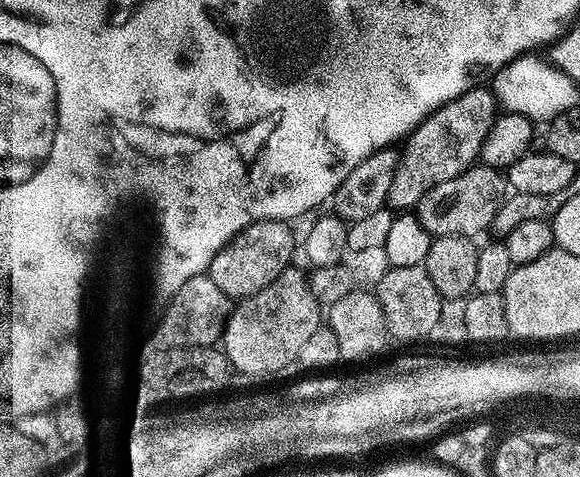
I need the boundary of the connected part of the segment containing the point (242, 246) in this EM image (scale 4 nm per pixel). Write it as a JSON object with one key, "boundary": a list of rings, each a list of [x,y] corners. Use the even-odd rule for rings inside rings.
{"boundary":[[[261,220],[249,224],[240,234],[236,234],[212,258],[208,274],[224,294],[231,298],[255,296],[264,286],[268,286],[281,272],[291,267],[294,259],[294,235],[289,223],[284,220]]]}

